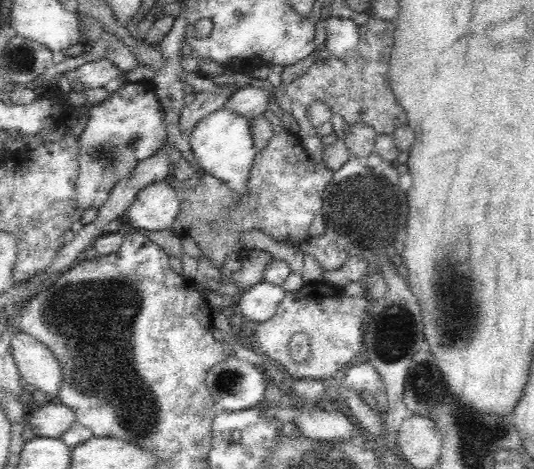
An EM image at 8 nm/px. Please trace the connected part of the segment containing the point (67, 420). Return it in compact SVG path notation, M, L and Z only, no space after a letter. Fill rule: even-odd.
M47 401L30 415L30 426L36 437L59 438L76 421L74 411L59 401Z

